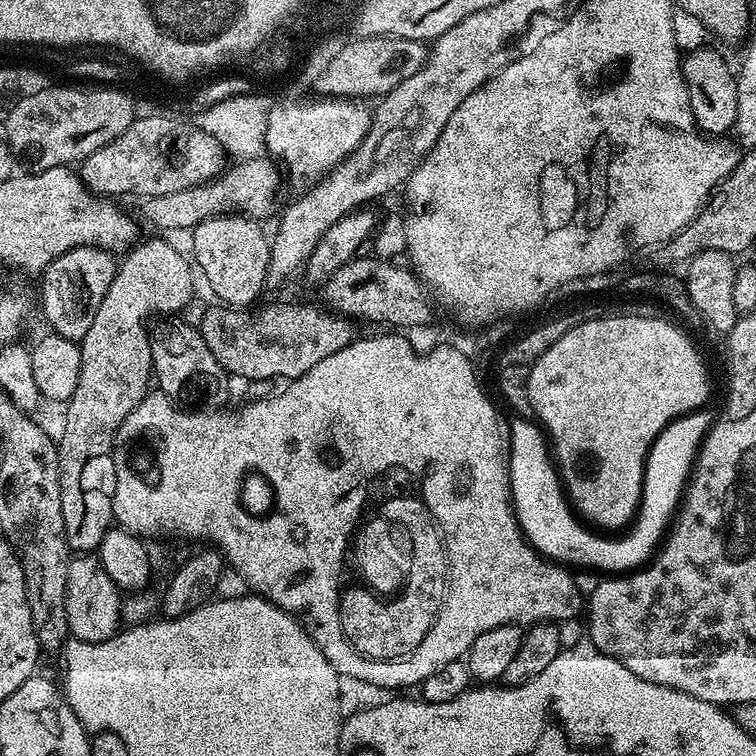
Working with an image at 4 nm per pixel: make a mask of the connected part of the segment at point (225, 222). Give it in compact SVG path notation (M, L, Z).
M229 214L227 216L215 216L214 218L210 218L209 220L203 220L201 224L198 225L197 228L191 229L190 236L192 236L192 252L196 255L196 260L194 259L195 267L198 269L199 275L200 272L204 276L208 276L213 272L212 276L212 284L216 287L216 296L217 301L223 302L225 305L231 306L237 310L247 309L247 304L252 304L256 300L256 295L259 294L260 288L263 289L265 287L265 280L267 278L267 264L270 262L270 252L269 245L266 243L266 236L264 240L264 232L259 228L257 221L253 219L251 216L246 216L243 214Z

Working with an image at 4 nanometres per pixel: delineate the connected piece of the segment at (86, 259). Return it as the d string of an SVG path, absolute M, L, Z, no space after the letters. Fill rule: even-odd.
M76 247L48 264L40 276L40 302L45 318L52 324L51 331L75 342L85 337L116 277L117 267L115 257L107 249L98 247Z

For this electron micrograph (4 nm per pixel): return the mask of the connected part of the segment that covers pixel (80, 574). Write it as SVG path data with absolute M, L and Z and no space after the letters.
M92 554L69 559L66 574L66 622L69 633L82 642L102 642L116 635L122 624L122 593Z

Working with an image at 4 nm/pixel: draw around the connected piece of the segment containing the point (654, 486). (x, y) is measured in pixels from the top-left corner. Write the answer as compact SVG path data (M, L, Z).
M708 410L680 416L667 424L652 441L652 447L648 449L648 461L644 463L644 489L640 495L639 509L627 531L620 534L625 536L617 540L611 540L608 534L595 536L591 532L593 529L578 519L566 499L565 489L554 467L549 441L541 425L529 420L511 421L512 451L506 457L519 531L527 536L528 543L539 555L564 566L578 564L574 566L584 570L599 570L601 573L604 571L604 574L624 574L639 569L657 551L681 503L700 445L714 423L714 416Z

